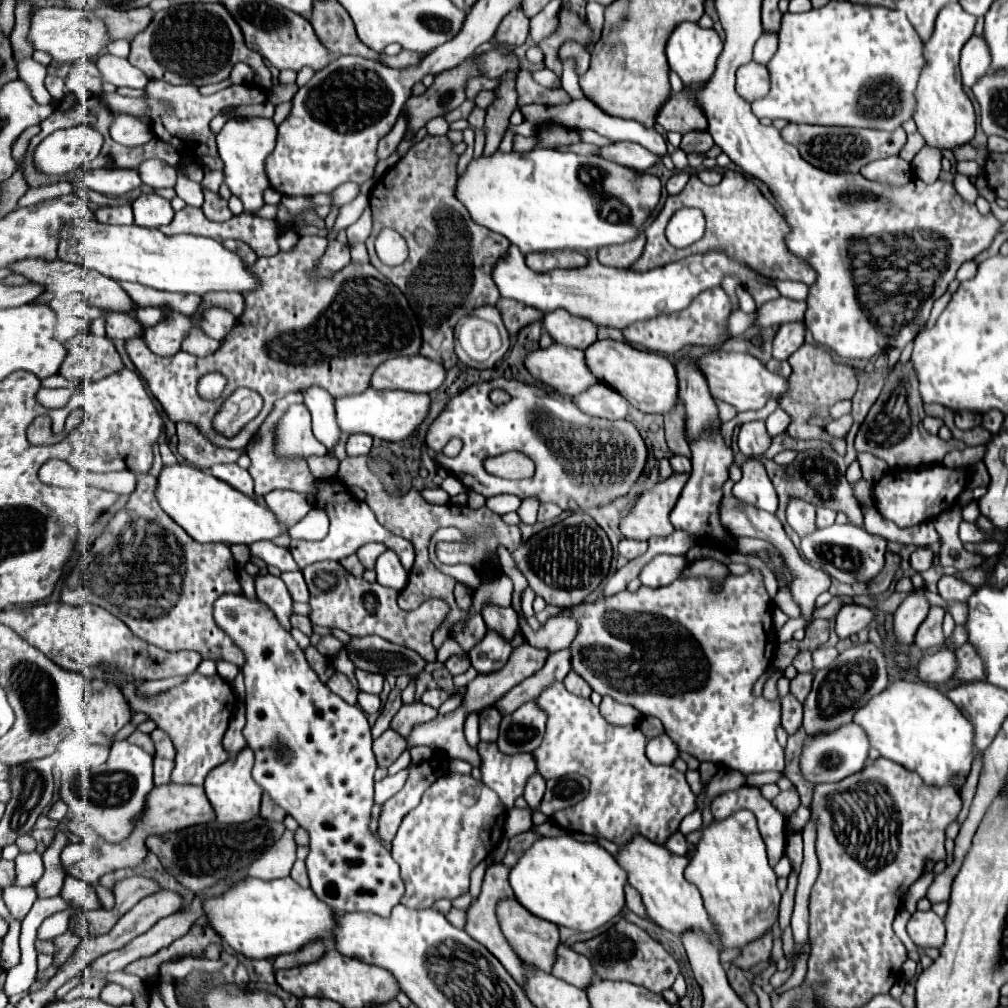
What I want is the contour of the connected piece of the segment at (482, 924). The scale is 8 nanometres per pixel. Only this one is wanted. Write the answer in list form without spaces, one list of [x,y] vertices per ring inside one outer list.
[[[502,867],[502,869],[486,869],[486,877],[484,877],[484,883],[482,883],[482,891],[478,895],[478,899],[474,899],[470,903],[470,907],[466,909],[466,927],[464,931],[476,939],[478,943],[482,943],[502,965],[504,969],[514,977],[514,981],[524,989],[526,987],[526,977],[528,977],[528,971],[524,967],[524,961],[516,955],[516,951],[510,947],[510,943],[506,941],[502,929],[500,929],[500,923],[498,923],[498,917],[496,917],[496,907],[500,901],[504,899],[514,899],[514,893],[510,889],[510,883],[508,883],[508,869]]]

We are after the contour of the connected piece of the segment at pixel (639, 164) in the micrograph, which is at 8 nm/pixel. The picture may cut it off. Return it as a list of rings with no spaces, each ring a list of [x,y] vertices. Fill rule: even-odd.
[[[624,141],[600,147],[598,155],[610,161],[618,161],[620,165],[626,165],[630,169],[642,169],[642,171],[654,167],[662,159],[660,155],[654,155],[652,151],[648,151],[638,143],[624,143]]]

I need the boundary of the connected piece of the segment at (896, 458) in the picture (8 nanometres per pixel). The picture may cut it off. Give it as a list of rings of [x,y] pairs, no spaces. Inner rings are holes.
[[[910,361],[904,365],[896,363],[896,367],[886,377],[878,401],[872,405],[862,427],[858,429],[856,449],[884,459],[892,469],[918,469],[926,465],[938,465],[946,457],[946,453],[958,449],[960,443],[956,439],[942,441],[938,435],[930,435],[922,427],[924,409],[918,405],[922,405],[922,399],[918,393],[918,379],[914,379],[914,369]]]

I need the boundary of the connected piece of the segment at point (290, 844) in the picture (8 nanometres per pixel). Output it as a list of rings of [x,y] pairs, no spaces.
[[[286,831],[260,859],[256,859],[248,871],[246,877],[256,877],[256,879],[280,879],[290,875],[290,869],[296,861],[296,853],[294,853],[296,845],[292,839],[292,831]]]

